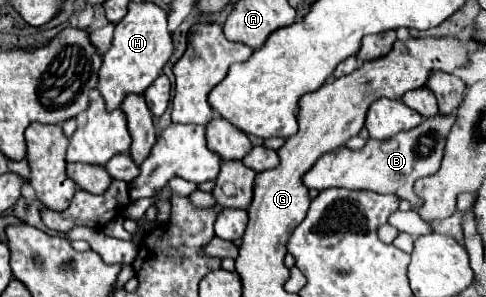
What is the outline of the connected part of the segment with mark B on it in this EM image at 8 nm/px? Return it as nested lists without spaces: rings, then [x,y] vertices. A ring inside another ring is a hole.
[[[435,114],[423,120],[421,126],[399,132],[389,140],[373,140],[369,138],[365,148],[349,150],[339,148],[331,154],[325,154],[317,160],[317,164],[303,176],[303,184],[315,190],[327,190],[333,186],[343,186],[349,190],[373,190],[381,194],[397,194],[403,200],[419,204],[413,194],[413,182],[421,176],[435,174],[441,168],[443,148],[449,136],[449,130],[455,122],[457,114]]]

